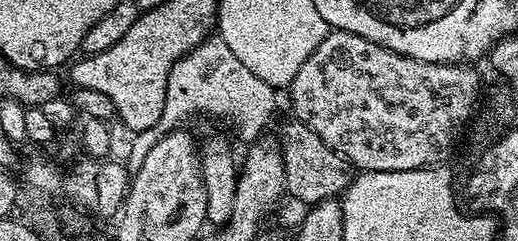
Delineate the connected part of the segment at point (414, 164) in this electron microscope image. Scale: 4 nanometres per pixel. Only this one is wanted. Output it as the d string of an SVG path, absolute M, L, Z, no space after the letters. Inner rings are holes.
M331 29L319 47L300 64L300 72L290 82L288 93L290 93L290 106L294 109L293 117L299 122L308 124L328 148L336 148L350 161L351 167L358 172L404 172L405 170L424 170L432 166L445 163L454 152L454 144L458 141L458 135L466 121L470 118L470 113L474 111L474 105L480 97L480 85L478 86L478 74L475 67L470 64L455 64L452 62L425 62L409 58L403 54L392 52L380 44L372 44L372 40L364 40L364 36L356 36L347 30Z

